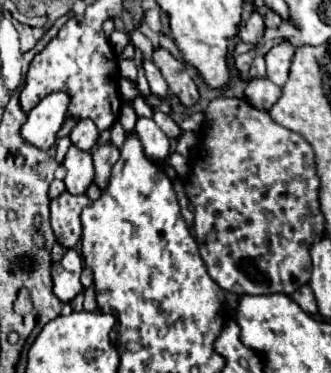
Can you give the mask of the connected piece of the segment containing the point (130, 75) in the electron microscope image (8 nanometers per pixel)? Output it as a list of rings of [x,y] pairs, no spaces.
[[[118,59],[118,69],[120,69],[120,75],[122,75],[122,77],[136,81],[138,67],[136,67],[136,63],[134,63],[132,59]]]

